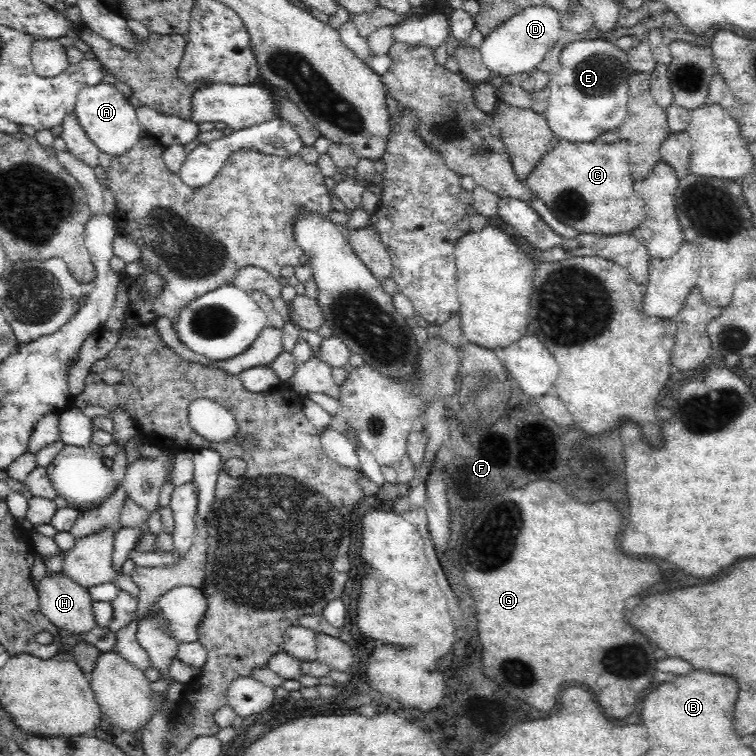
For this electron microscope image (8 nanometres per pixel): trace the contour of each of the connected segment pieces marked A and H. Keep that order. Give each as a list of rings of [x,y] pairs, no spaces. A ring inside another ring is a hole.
[[[102,81],[94,86],[83,88],[78,93],[74,111],[88,138],[101,152],[110,156],[124,154],[145,135],[137,109],[126,96],[118,91],[117,84]]]
[[[62,570],[58,572],[46,572],[38,580],[37,593],[39,594],[39,608],[42,614],[48,618],[54,626],[57,626],[66,634],[84,634],[90,632],[96,621],[93,613],[93,600],[90,593],[71,578],[68,578]]]

